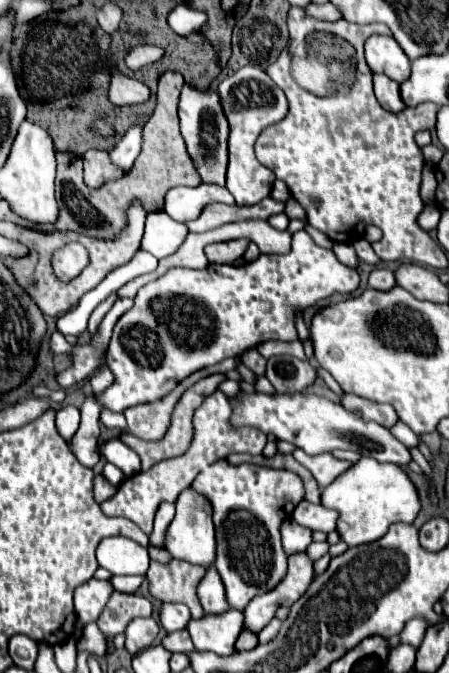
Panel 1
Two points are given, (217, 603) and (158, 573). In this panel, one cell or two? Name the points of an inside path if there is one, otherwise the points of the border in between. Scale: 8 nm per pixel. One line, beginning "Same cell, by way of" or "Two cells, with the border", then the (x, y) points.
Two cells, with the border (205, 614), (204, 608), (197, 596), (197, 586), (206, 574), (206, 568)

